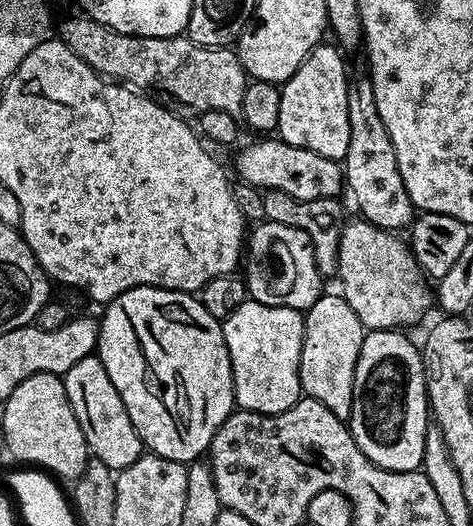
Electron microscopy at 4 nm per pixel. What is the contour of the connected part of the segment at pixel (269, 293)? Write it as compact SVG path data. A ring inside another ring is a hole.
M265 219L251 229L246 240L246 264L248 280L246 292L249 297L266 306L286 306L307 310L322 294L322 277L316 264L316 247L306 230L279 224Z

